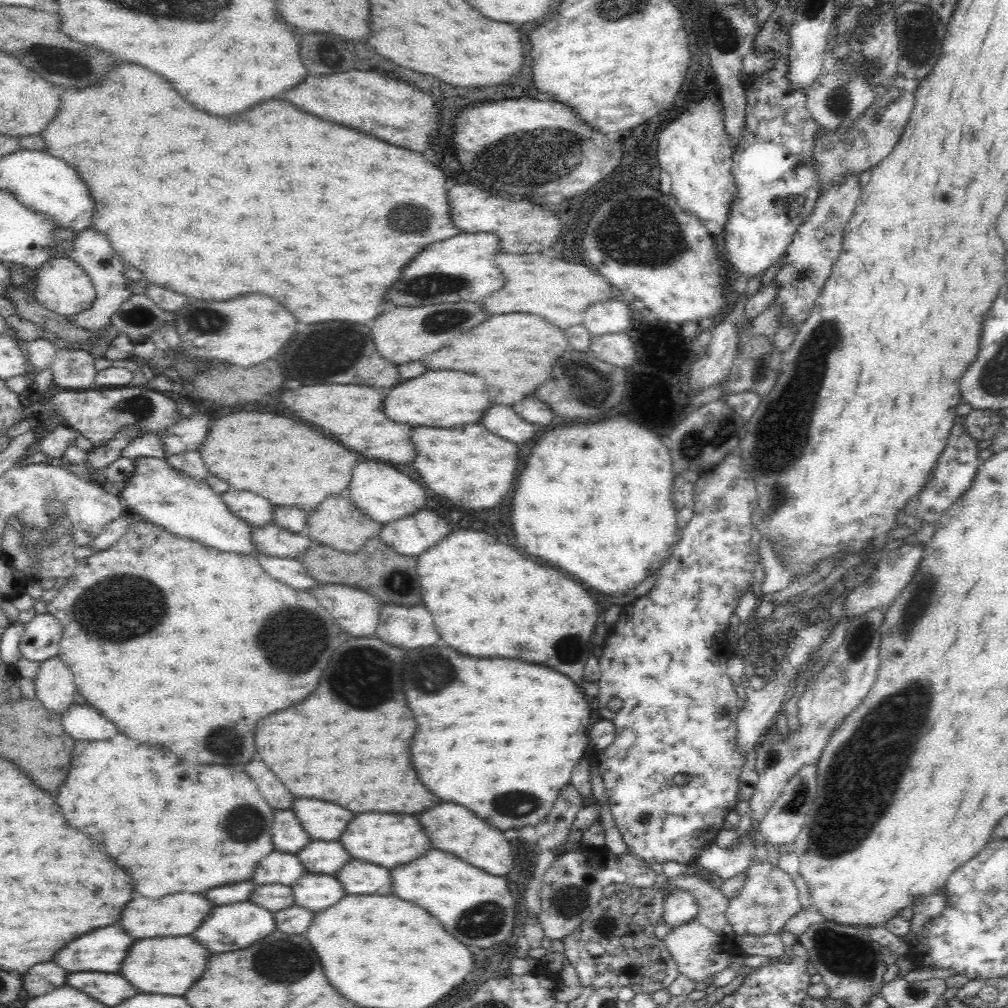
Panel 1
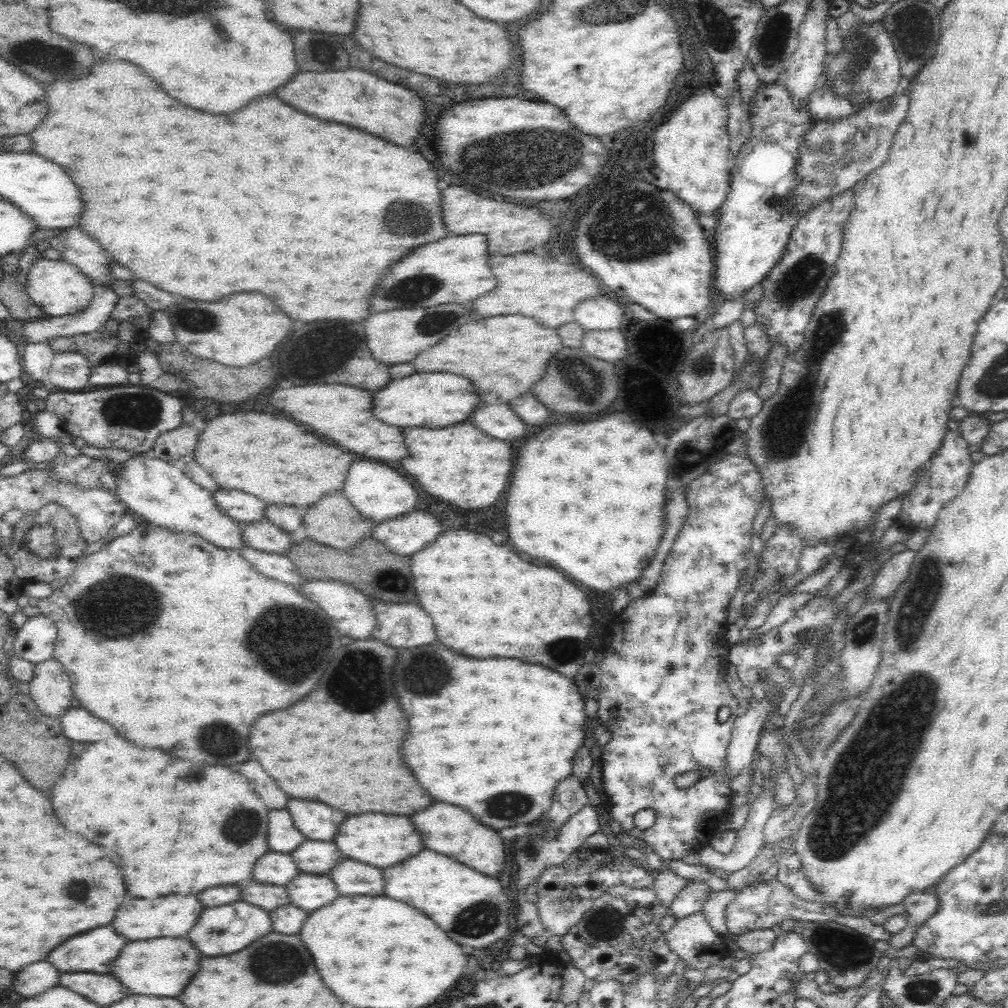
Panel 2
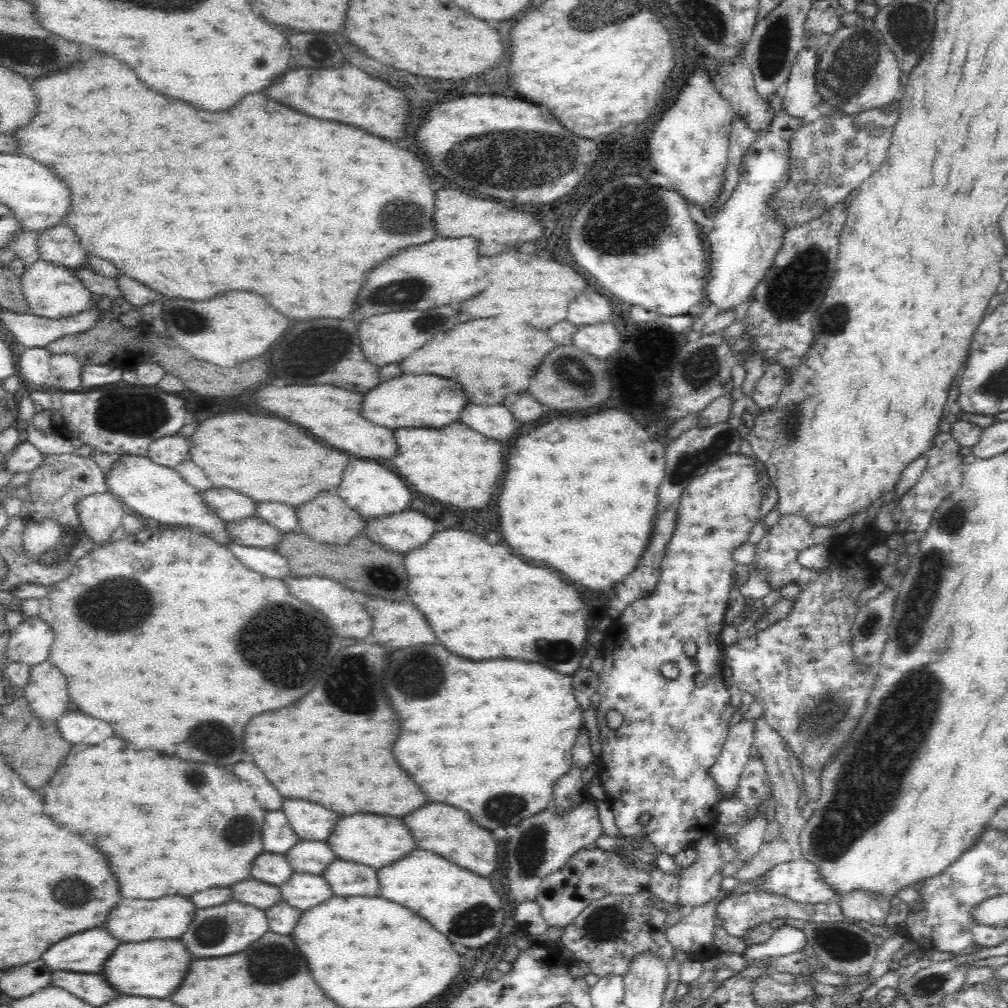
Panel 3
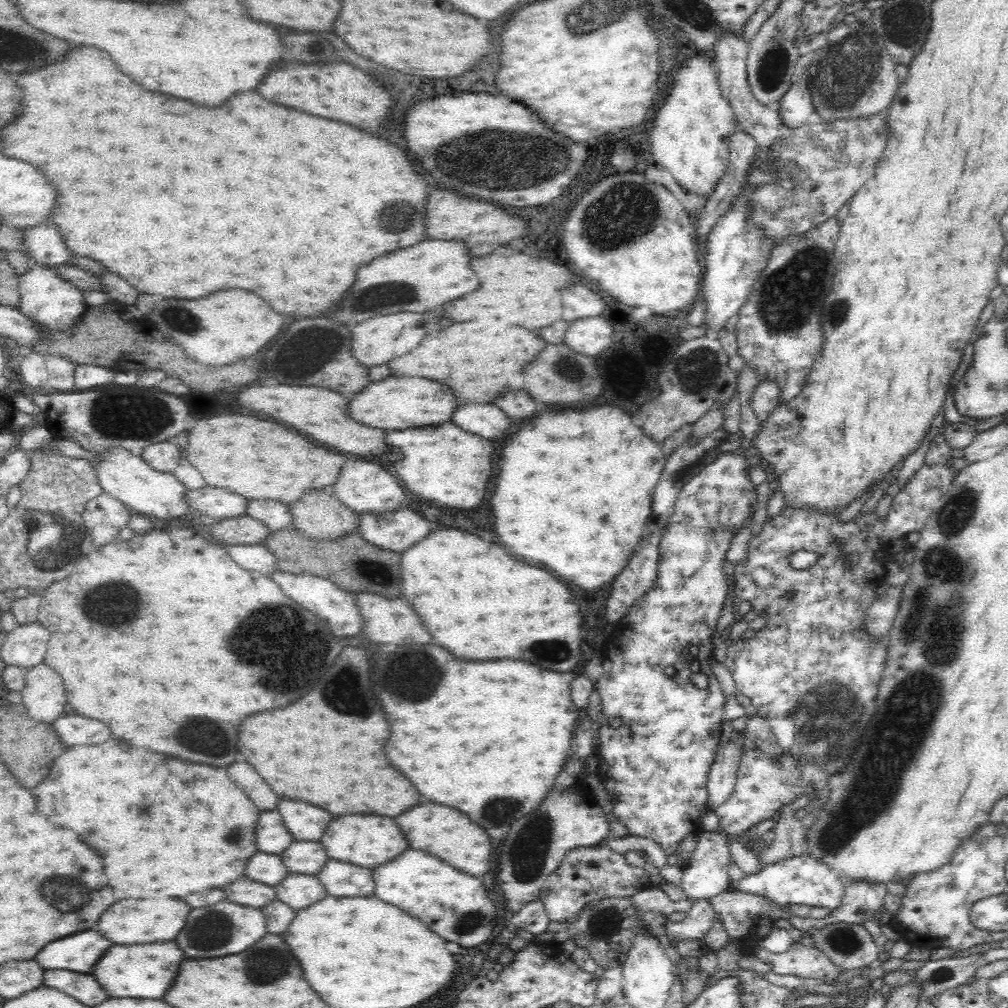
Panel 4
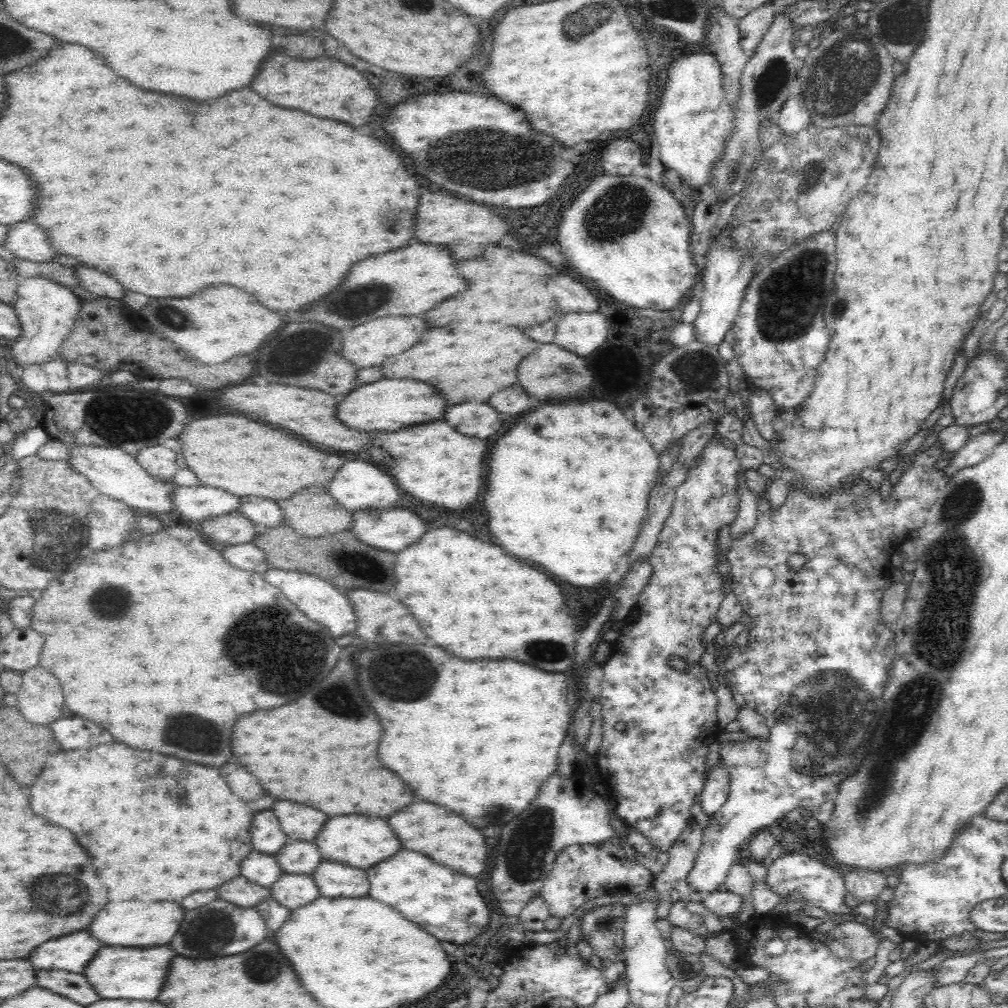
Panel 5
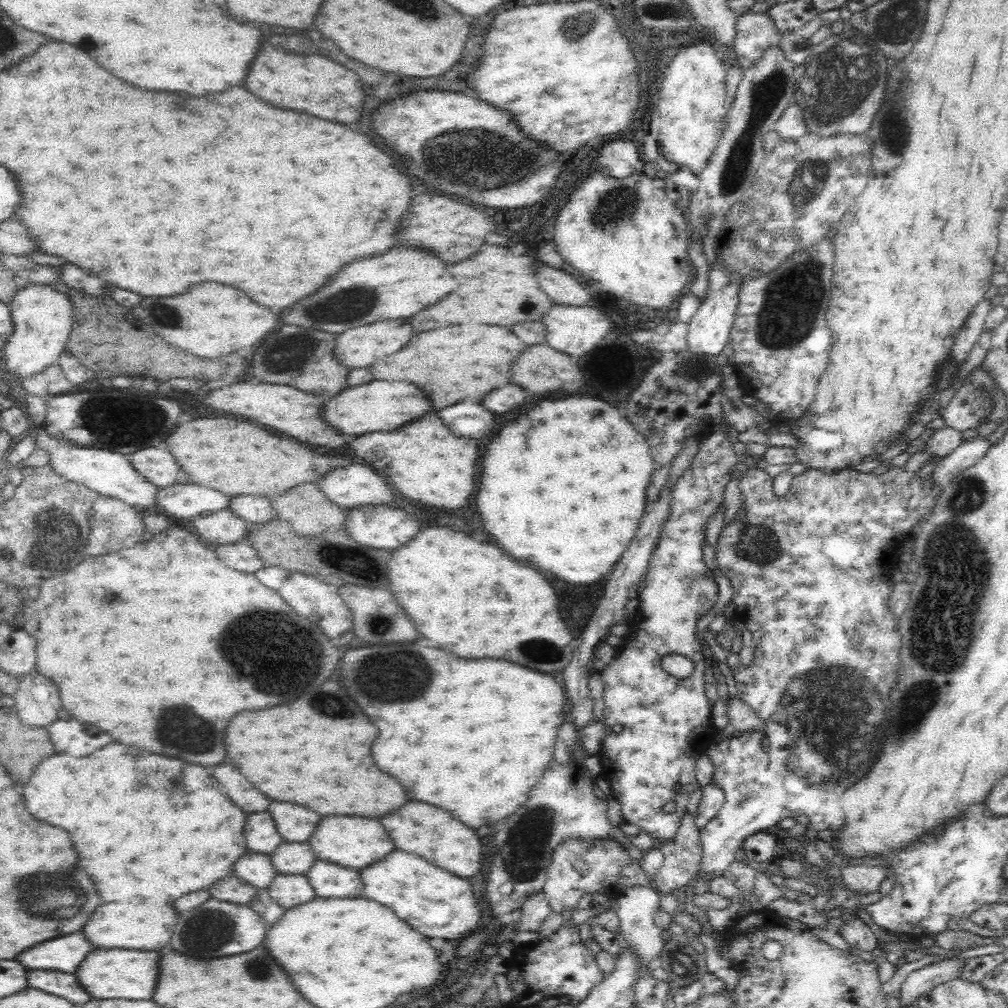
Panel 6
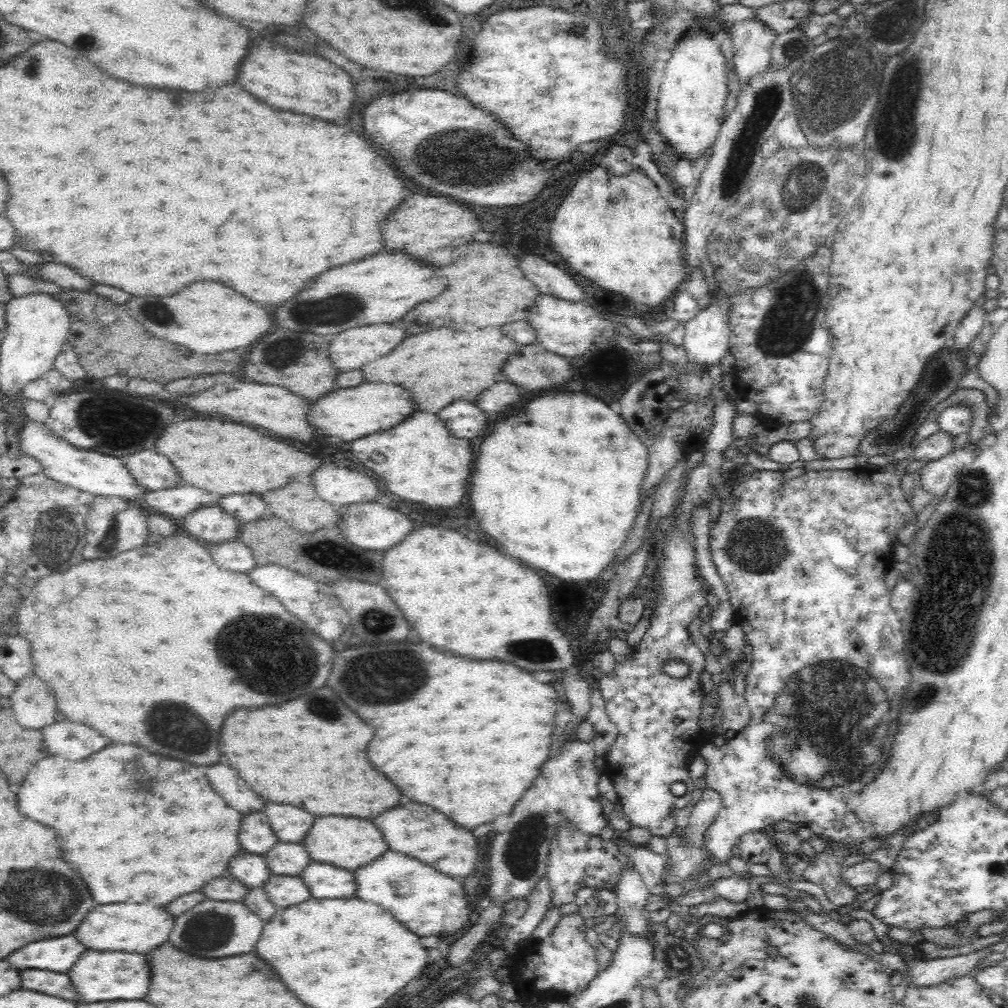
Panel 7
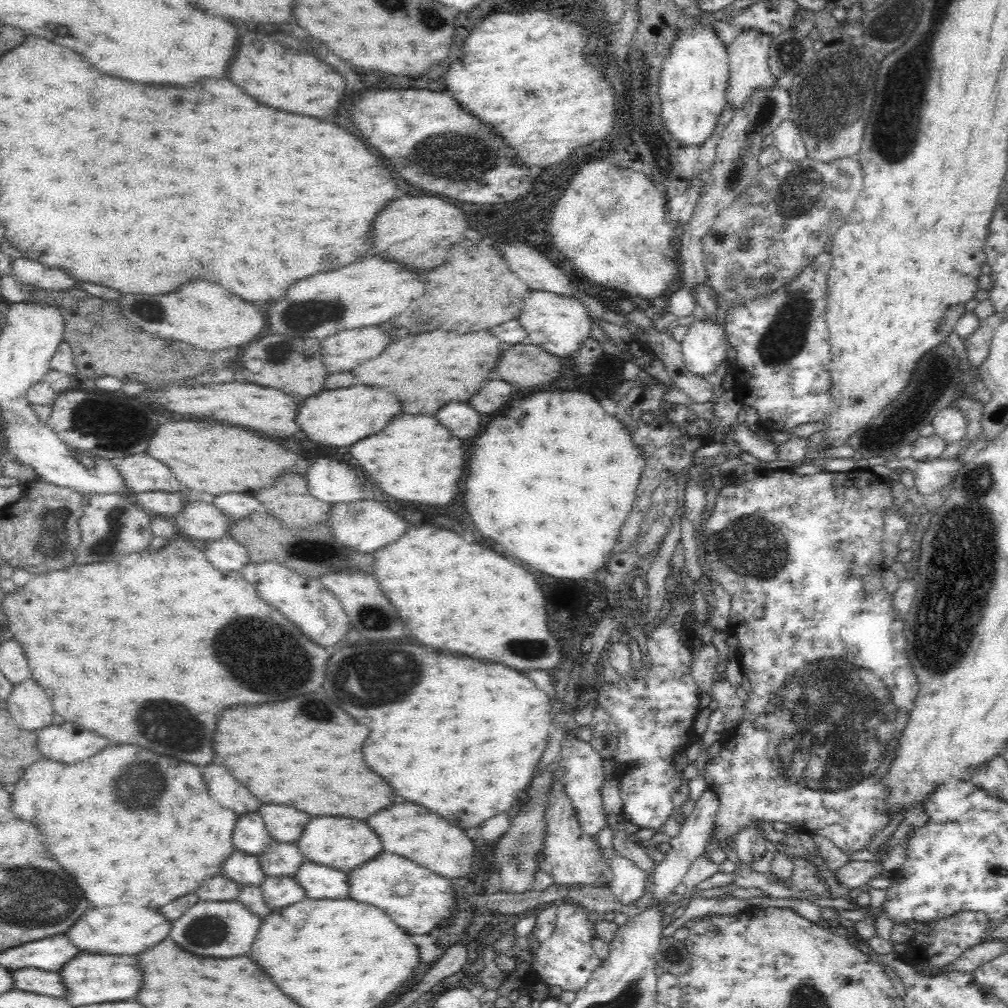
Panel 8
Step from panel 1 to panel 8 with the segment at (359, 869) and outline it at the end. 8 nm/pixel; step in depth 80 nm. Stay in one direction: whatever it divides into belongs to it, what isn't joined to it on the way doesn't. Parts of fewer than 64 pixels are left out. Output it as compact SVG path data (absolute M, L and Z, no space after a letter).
M305 860L293 877L309 899L348 899L348 875L341 870Z

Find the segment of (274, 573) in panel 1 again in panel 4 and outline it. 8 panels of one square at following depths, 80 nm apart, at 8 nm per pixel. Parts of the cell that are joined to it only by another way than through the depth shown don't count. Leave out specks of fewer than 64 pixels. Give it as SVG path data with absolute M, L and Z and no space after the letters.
M234 545L226 546L230 558L242 566L244 570L255 571L267 576L276 571L276 557L264 545Z

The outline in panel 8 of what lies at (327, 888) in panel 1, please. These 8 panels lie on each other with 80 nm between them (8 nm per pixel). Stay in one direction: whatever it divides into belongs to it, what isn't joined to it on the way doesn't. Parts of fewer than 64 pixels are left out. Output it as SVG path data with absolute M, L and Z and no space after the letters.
M265 876L259 887L262 900L270 910L285 908L306 898L294 877Z

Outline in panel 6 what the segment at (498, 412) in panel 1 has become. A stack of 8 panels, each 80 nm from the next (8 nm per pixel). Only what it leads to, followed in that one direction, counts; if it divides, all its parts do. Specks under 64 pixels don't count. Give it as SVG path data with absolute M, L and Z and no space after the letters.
M462 400L454 406L448 406L438 412L446 428L464 438L482 438L494 426L494 416L480 404L472 404L470 400Z

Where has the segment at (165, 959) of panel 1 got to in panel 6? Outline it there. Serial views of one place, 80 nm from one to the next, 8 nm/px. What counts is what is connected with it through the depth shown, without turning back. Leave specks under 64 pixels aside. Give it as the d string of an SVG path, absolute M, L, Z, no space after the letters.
M92 950L86 954L76 970L76 978L91 1000L140 1000L152 998L154 982L158 978L158 952L136 952L136 950Z

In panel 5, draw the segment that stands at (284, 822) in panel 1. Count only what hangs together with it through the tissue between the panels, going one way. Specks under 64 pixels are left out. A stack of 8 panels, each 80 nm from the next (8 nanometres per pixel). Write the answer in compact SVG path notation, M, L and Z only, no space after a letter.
M258 812L254 814L250 826L248 826L252 850L262 854L274 855L284 844L289 842L280 829L278 817L274 812Z

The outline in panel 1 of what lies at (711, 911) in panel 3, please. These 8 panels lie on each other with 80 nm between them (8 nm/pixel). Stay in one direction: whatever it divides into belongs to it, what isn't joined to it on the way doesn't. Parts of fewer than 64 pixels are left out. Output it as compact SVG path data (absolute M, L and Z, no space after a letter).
M692 918L690 922L684 922L680 926L674 926L663 942L674 957L679 973L684 974L695 983L703 982L711 974L716 975L721 972L728 966L730 960L730 952L724 952L722 948L724 944L722 935L710 930L697 918Z

